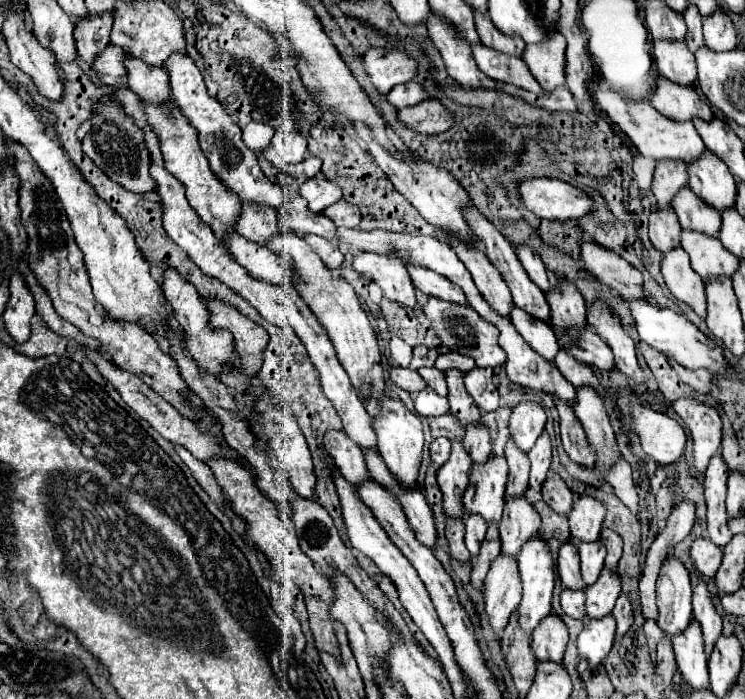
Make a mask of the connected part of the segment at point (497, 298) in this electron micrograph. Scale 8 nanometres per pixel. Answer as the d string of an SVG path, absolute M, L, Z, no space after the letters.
M454 247L454 251L458 253L458 257L466 265L466 269L472 273L472 279L474 279L478 291L482 293L486 303L492 307L492 311L498 313L500 317L510 317L510 311L514 307L510 289L506 287L502 275L498 275L498 269L488 263L488 257L470 255L470 251L458 251L458 247Z

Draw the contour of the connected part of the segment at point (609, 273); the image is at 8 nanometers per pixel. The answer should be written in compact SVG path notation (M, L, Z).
M580 243L580 265L600 283L616 289L624 299L642 297L642 273L618 253L594 243Z

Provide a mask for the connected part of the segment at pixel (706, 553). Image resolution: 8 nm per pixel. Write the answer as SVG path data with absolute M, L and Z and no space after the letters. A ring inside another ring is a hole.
M696 539L690 547L690 559L694 563L694 571L702 579L712 579L722 561L722 549L714 547L708 539Z

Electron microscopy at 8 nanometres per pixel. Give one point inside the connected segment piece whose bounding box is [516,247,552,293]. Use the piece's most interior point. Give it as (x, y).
(528, 257)

